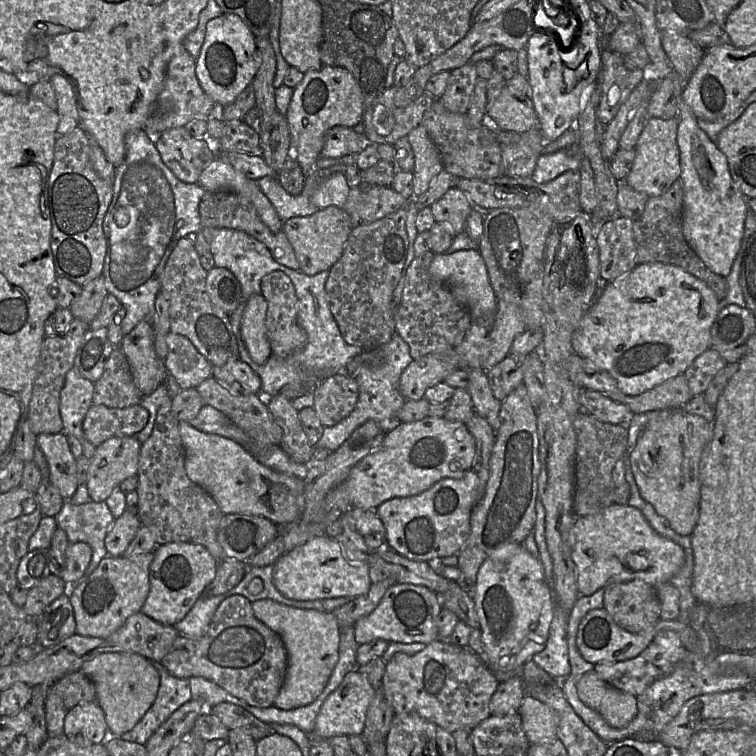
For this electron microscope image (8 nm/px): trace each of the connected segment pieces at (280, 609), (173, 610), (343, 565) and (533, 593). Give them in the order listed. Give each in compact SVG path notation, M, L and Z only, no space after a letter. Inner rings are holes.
M272 599L253 602L255 617L276 632L288 653L285 681L274 706L290 710L315 701L326 686L338 661L340 627L332 612L291 607Z
M169 543L158 546L149 568L150 591L141 611L151 619L169 626L181 621L214 580L219 562L202 545Z
M316 537L282 554L273 564L273 583L279 592L293 600L308 601L366 594L371 587L368 566L349 561L342 546L333 538Z
M524 542L508 544L490 554L479 569L475 586L467 591L475 601L480 621L483 653L479 656L499 682L520 674L523 665L545 648L555 614L553 591L539 557L533 557Z

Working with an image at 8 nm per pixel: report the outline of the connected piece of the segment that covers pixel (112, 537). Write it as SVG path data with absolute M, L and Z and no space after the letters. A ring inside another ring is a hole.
M125 510L120 517L115 518L105 537L105 547L108 555L113 557L123 556L142 525L137 513L129 510Z

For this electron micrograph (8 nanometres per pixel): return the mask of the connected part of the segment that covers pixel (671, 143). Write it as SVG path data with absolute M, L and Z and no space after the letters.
M677 117L671 119L649 118L636 144L636 157L631 171L624 181L625 184L649 197L656 197L664 194L680 178L678 124Z

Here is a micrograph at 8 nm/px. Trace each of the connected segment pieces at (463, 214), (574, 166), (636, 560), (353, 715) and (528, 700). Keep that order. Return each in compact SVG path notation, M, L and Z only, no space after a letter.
M450 188L430 209L437 223L447 224L454 234L465 231L465 221L473 210L471 200L458 188Z
M560 149L554 153L540 155L531 176L538 184L547 183L568 170L579 170L581 153Z
M612 504L597 514L578 517L570 533L570 543L581 596L590 596L611 583L632 580L656 587L670 582L685 562L684 549L660 536L643 513L629 505Z
M356 670L347 673L339 686L323 702L316 717L314 733L324 739L337 735L362 735L367 709L375 692L376 689L365 676L362 676Z
M525 695L519 714L522 720L523 731L530 745L557 738L559 717L547 704Z

